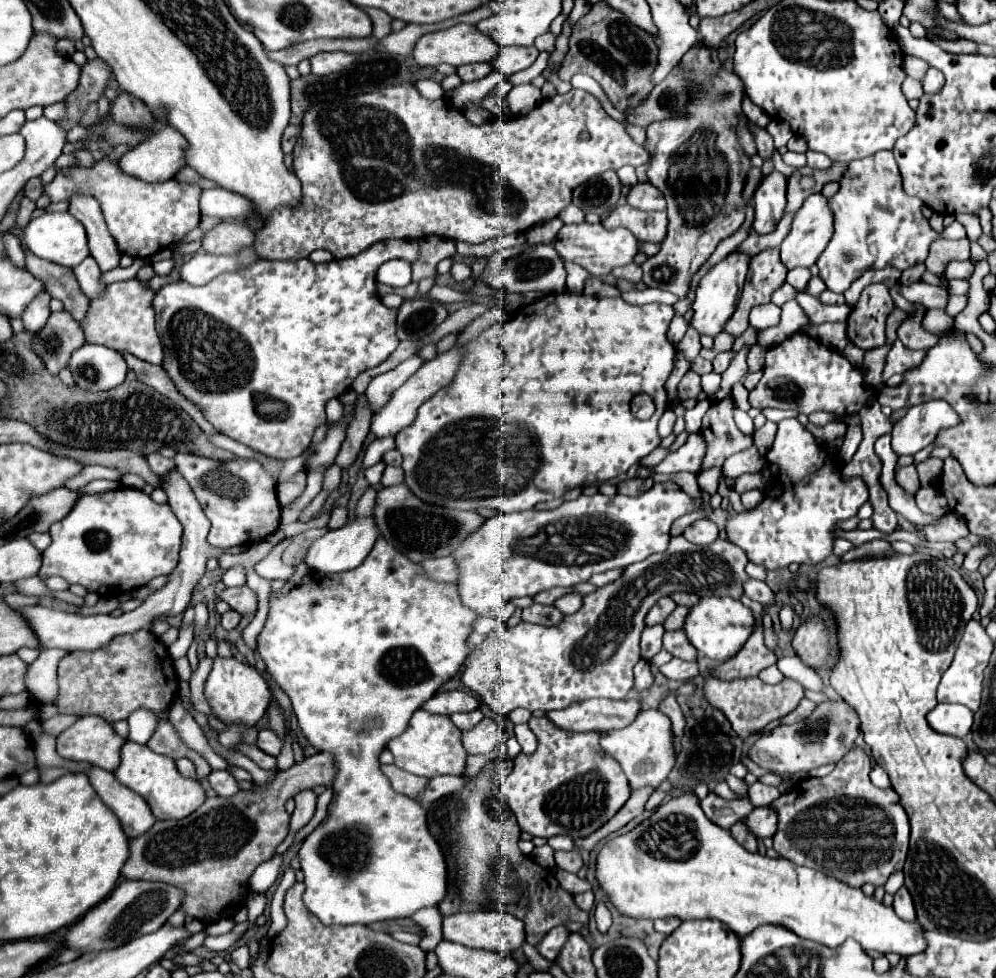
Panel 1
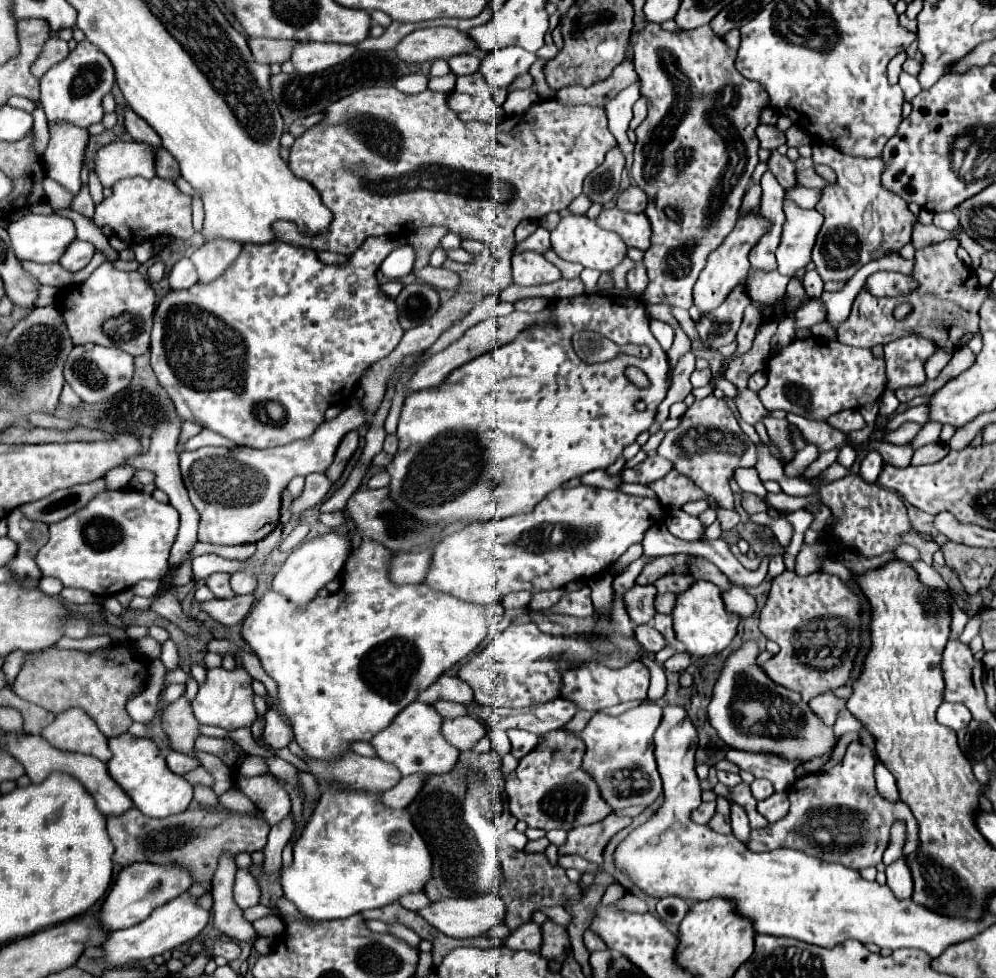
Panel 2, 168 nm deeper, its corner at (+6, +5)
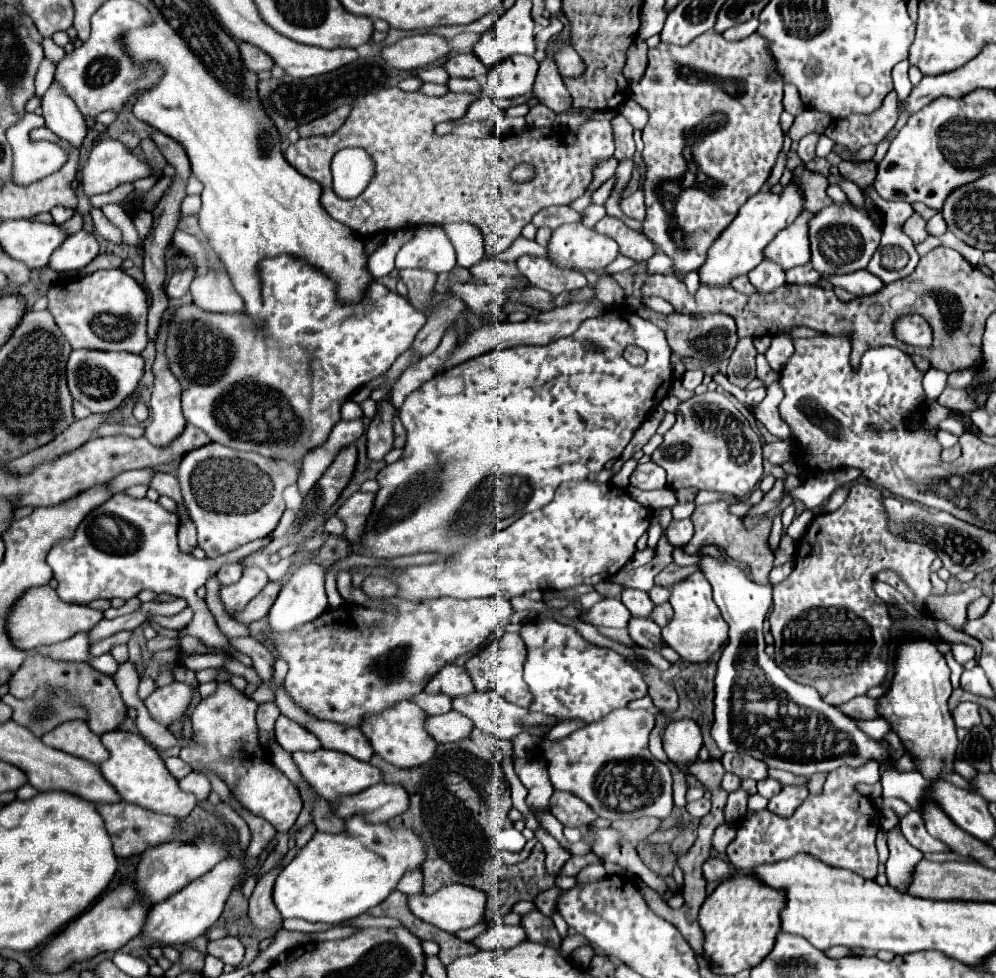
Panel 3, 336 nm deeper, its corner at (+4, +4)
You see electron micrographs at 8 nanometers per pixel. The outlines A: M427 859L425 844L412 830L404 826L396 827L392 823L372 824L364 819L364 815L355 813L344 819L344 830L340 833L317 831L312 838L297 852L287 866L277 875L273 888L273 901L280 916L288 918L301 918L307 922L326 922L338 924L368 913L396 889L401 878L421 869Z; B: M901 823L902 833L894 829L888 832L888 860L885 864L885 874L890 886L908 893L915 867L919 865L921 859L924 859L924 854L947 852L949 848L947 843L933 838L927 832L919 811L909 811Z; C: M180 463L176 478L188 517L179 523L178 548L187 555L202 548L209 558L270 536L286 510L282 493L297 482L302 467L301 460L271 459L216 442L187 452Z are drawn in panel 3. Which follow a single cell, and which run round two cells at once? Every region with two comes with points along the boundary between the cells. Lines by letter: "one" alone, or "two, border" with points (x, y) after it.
A: one
B: two, border (901, 833), (912, 844), (923, 854)
C: two, border (189, 516), (195, 526), (198, 547)

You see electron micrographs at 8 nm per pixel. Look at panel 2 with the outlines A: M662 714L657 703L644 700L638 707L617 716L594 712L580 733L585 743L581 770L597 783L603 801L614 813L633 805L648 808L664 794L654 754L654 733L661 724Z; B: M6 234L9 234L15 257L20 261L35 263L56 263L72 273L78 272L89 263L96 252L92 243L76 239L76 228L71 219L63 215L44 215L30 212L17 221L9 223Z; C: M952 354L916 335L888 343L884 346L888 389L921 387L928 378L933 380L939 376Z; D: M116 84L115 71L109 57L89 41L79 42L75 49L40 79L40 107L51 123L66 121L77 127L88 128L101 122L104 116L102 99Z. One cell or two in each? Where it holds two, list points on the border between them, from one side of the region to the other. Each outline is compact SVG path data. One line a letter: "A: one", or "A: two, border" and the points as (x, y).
A: one
B: two, border (75, 238), (62, 253), (58, 261)
C: two, border (936, 348), (924, 363), (923, 370), (928, 377)
D: one

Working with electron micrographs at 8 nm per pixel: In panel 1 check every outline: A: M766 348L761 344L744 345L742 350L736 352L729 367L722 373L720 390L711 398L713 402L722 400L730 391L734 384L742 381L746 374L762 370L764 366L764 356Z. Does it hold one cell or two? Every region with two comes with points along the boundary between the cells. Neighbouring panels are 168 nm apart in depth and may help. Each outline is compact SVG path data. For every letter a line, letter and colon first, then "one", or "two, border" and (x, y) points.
A: two, border (750, 345), (745, 354), (748, 372)

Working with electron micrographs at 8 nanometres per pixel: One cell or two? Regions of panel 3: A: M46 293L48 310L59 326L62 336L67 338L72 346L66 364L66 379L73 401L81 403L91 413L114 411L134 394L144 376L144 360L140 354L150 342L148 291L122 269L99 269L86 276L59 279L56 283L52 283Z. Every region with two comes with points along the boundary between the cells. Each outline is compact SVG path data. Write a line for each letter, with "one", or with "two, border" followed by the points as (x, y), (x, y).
A: two, border (72, 350), (80, 348), (123, 350), (139, 355)

